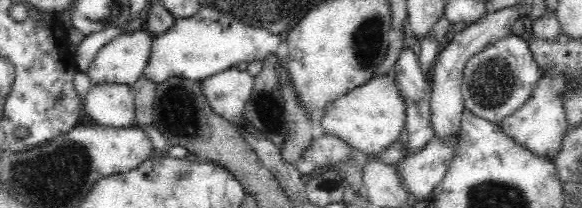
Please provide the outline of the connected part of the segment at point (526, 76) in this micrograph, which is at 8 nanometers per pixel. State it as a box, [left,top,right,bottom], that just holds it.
[462,39,542,123]

